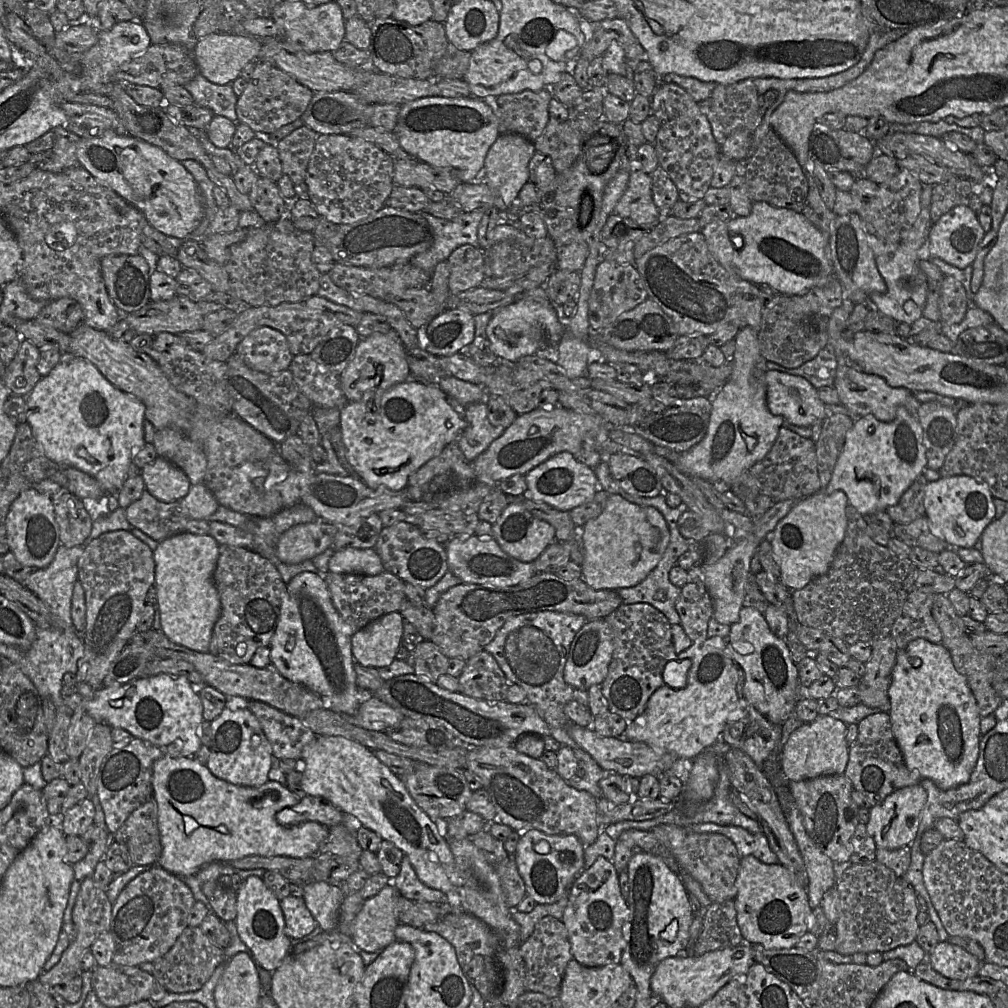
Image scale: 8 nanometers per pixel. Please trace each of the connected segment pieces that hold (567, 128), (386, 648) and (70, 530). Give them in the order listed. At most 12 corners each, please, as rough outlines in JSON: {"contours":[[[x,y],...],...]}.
{"contours":[[[549,118],[533,142],[557,174],[571,167],[582,135],[567,121]],[[400,612],[353,633],[354,661],[389,666],[403,636]],[[63,489],[51,499],[61,545],[80,546],[93,520],[83,499]]]}

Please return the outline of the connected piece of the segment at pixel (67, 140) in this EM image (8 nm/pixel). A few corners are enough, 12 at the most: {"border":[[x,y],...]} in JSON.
{"border":[[56,127],[53,157],[37,167],[58,173],[80,166],[81,137]]}

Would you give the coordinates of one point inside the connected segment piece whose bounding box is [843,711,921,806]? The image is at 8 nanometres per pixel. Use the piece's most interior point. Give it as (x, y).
(876, 767)

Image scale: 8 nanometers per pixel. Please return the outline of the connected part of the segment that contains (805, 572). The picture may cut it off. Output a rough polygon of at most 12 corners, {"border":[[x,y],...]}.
{"border":[[845,492],[799,500],[768,539],[782,584],[824,574],[847,529]]}

